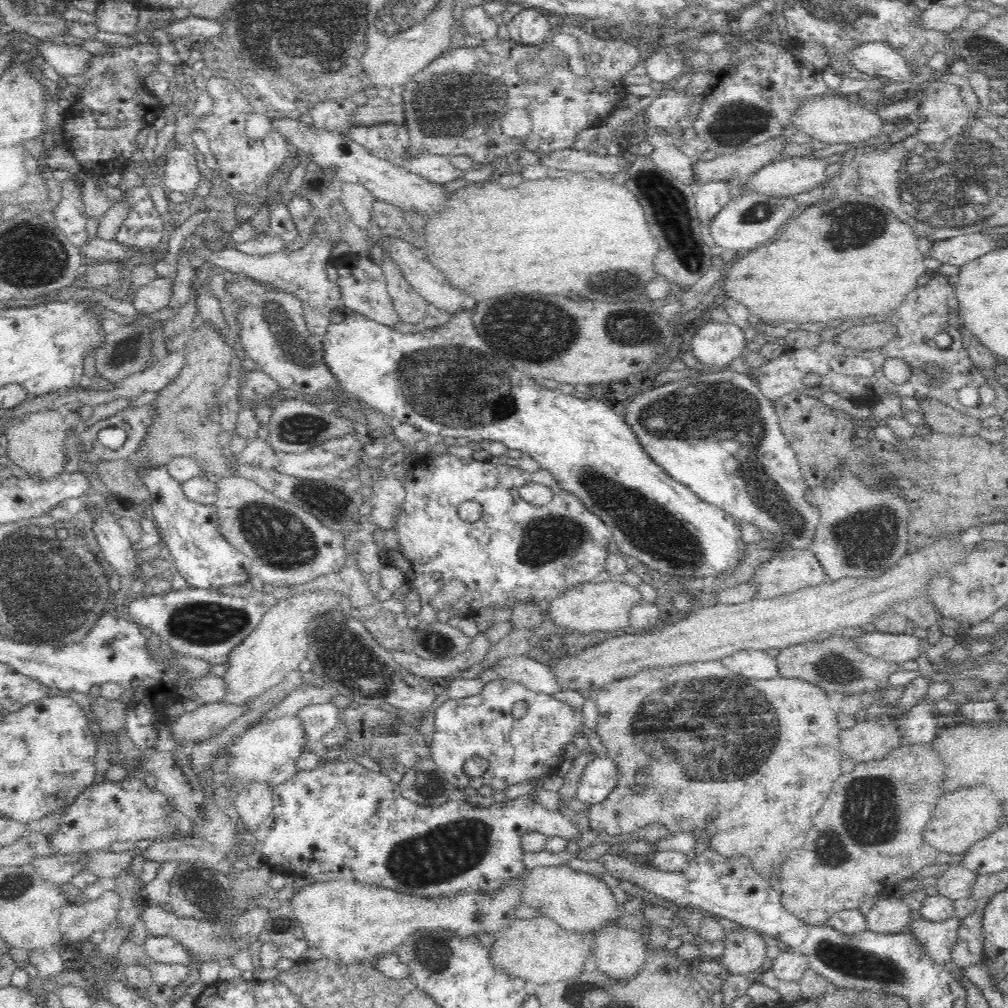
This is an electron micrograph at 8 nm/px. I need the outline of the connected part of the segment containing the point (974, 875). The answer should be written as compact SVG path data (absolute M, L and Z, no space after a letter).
M957 860L951 862L949 868L936 880L938 893L952 900L964 899L972 896L972 890L980 878L982 871L972 870Z

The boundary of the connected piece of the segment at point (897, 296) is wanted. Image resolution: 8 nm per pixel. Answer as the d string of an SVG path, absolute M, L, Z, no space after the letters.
M862 194L858 196L846 195L827 203L819 198L815 205L794 216L785 228L784 232L778 234L780 240L776 244L768 244L768 248L756 248L748 256L744 256L738 264L729 264L724 268L725 285L723 293L734 301L740 301L740 304L752 308L752 312L760 312L760 316L776 316L776 320L850 320L850 318L866 320L866 318L876 318L876 316L888 316L888 314L898 312L904 306L904 302L908 300L908 296L921 288L920 278L922 276L931 274L928 266L924 264L926 256L920 248L919 236L910 225L896 218L876 197Z

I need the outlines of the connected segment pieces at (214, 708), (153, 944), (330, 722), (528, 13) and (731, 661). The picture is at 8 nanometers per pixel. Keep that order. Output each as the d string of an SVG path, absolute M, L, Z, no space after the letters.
M248 702L200 704L194 711L186 712L172 723L172 734L184 742L203 740L222 734L236 720L242 720L250 712L250 707Z
M148 933L142 947L153 963L187 964L189 959L188 950L169 936Z
M333 703L302 708L298 713L304 718L304 729L312 742L323 742L324 738L341 723L340 709Z
M526 7L507 24L510 39L516 41L519 46L534 45L545 39L551 38L550 22L546 16L540 16L539 10Z
M744 650L724 658L721 662L738 676L744 676L750 680L774 680L781 674L776 658L769 656L765 651Z

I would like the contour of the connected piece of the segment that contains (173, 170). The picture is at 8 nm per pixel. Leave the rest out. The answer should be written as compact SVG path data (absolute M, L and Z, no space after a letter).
M190 145L174 146L166 154L166 166L162 178L165 189L172 192L192 192L201 181L200 168L196 161L195 150Z

